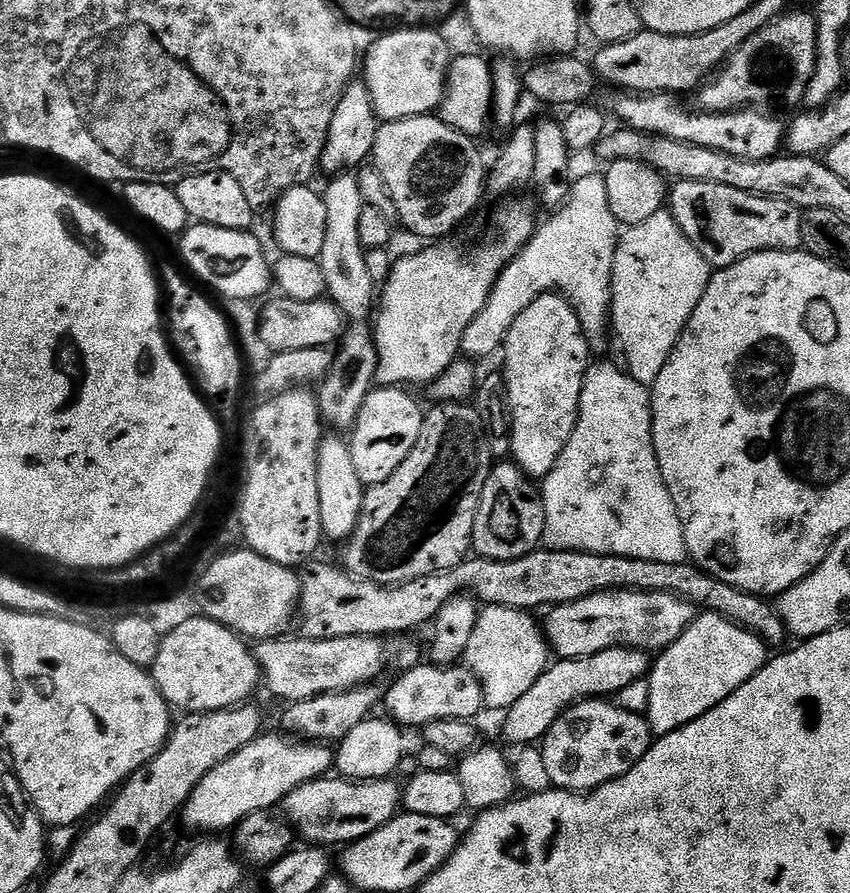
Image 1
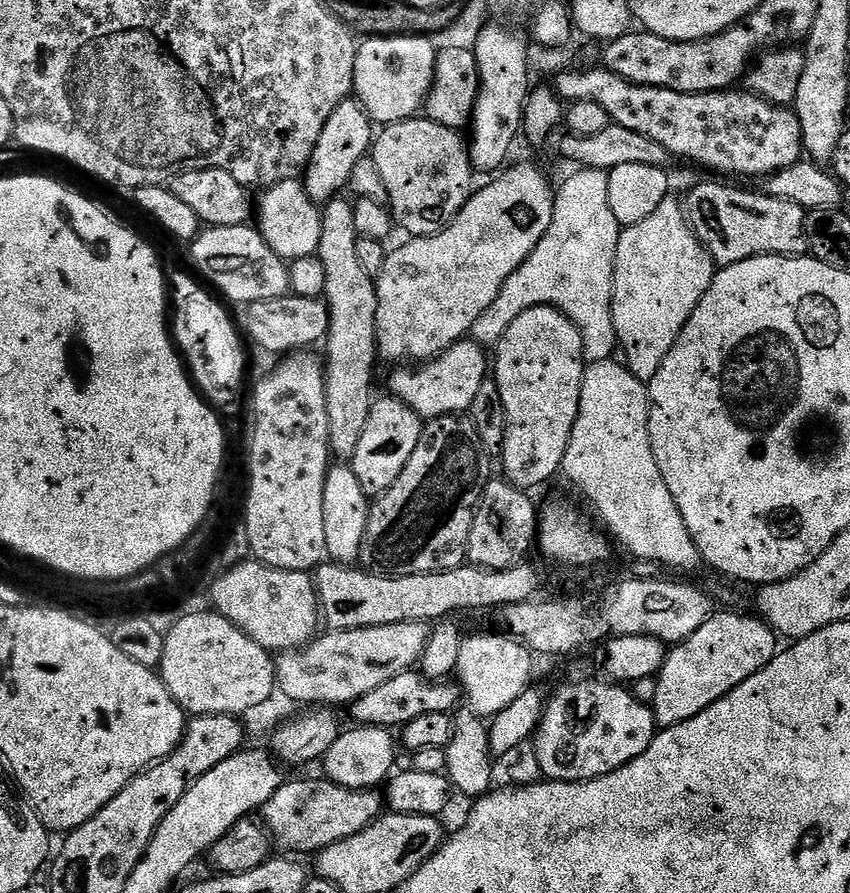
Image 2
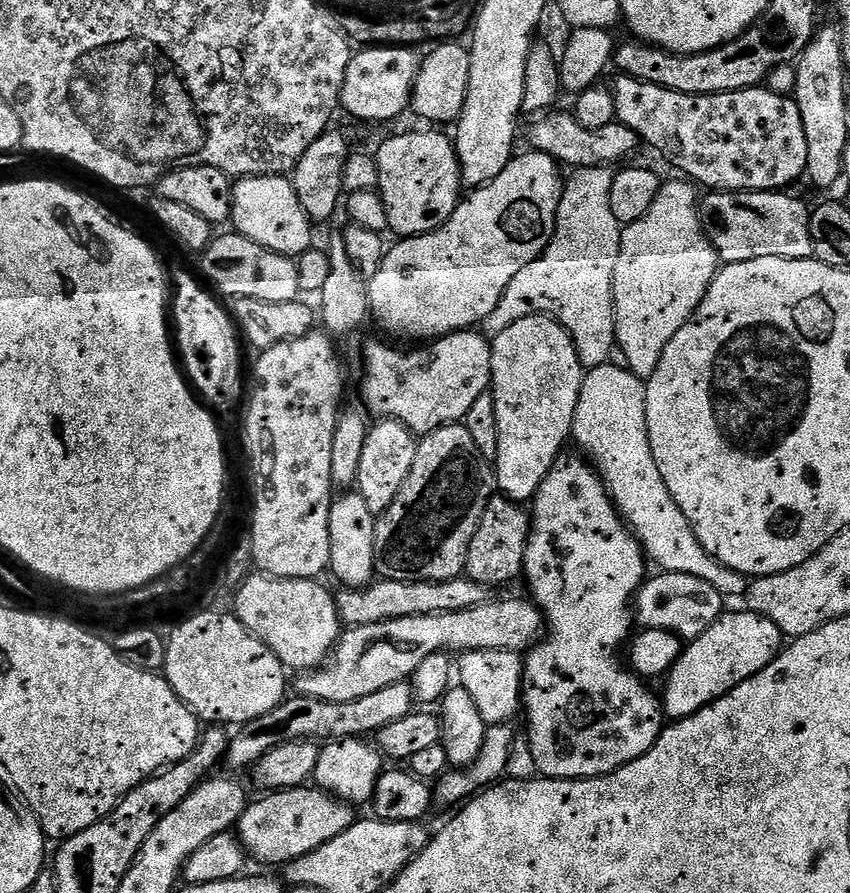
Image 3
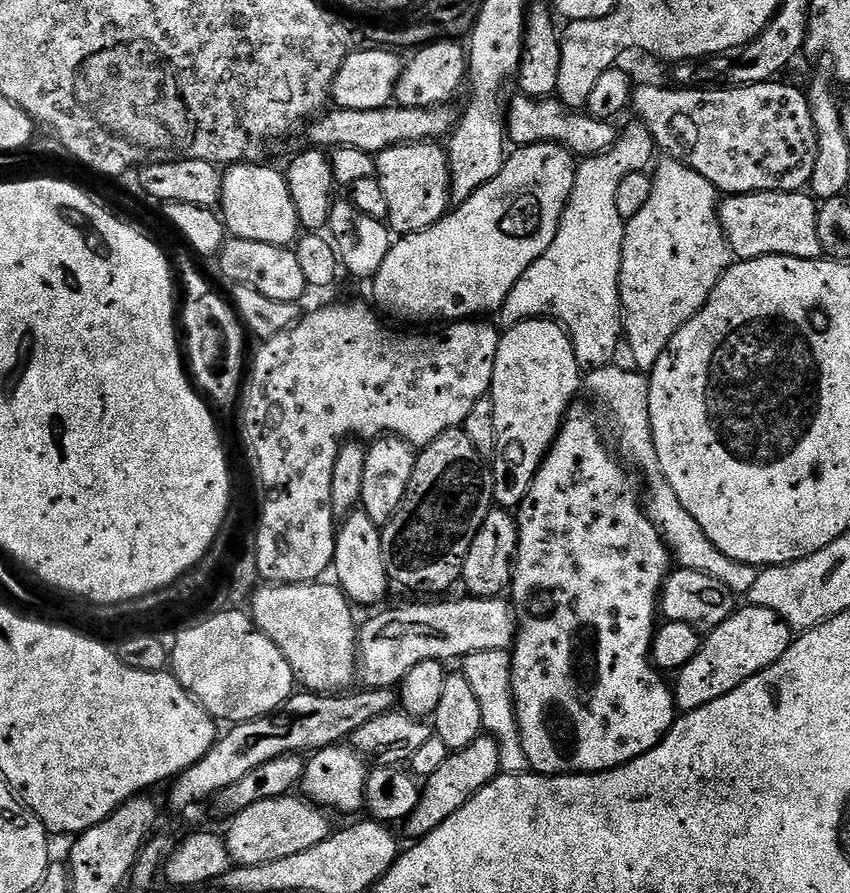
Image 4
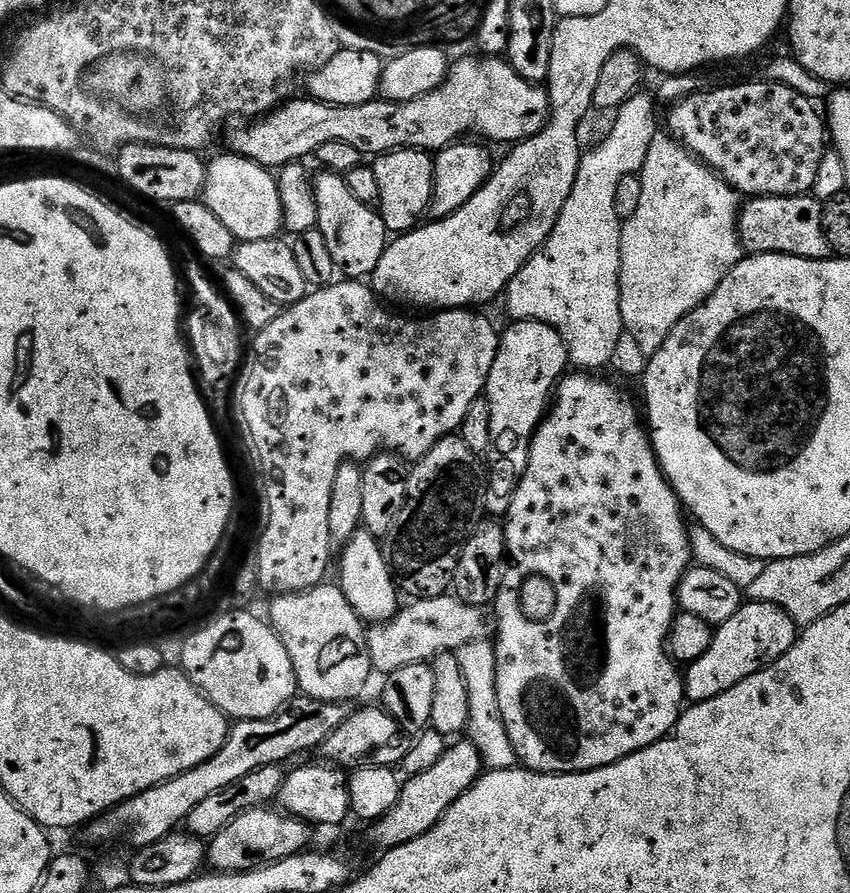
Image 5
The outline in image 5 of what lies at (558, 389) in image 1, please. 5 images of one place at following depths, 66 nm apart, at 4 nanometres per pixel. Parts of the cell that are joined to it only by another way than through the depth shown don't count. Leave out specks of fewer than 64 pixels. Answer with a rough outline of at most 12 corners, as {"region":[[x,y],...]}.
{"region":[[546,323],[503,331],[484,391],[485,511],[507,515],[569,365]]}

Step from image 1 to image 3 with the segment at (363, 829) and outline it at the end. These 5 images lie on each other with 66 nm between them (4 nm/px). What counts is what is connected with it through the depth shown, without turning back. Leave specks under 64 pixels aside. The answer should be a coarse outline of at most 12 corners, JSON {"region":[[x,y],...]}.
{"region":[[315,786],[253,799],[238,835],[283,866],[338,838],[357,809]]}

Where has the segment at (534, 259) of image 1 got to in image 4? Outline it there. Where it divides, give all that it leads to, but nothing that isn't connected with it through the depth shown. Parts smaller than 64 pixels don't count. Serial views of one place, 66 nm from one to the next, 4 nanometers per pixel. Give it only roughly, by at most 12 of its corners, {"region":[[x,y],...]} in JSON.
{"region":[[631,122],[579,161],[554,242],[518,278],[504,326],[551,318],[577,362],[622,340],[618,182],[658,149]]}

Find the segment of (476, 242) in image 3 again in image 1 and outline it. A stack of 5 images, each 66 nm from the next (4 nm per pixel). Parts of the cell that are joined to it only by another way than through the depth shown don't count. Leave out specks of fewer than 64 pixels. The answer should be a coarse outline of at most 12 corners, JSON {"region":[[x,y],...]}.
{"region":[[508,198],[488,244],[395,261],[374,312],[375,383],[431,385],[537,230]]}

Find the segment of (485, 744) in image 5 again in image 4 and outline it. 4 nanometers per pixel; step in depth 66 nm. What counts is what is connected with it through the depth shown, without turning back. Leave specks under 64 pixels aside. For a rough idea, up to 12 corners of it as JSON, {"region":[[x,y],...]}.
{"region":[[482,650],[462,671],[498,746],[500,771],[524,774],[511,657]]}

